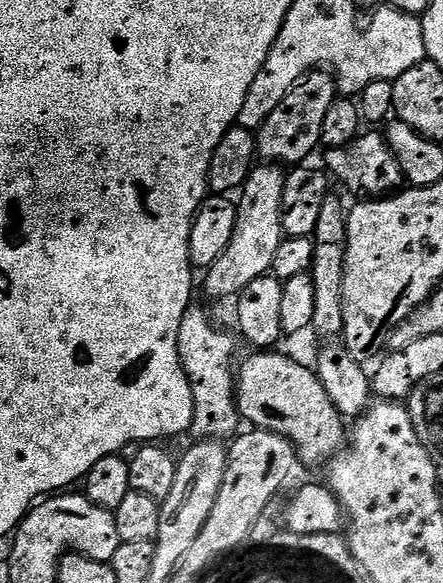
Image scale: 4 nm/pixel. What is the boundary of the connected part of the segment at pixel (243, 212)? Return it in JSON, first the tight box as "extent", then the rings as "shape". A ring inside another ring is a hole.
{"extent":[204,162,286,300],"shape":[[[264,162],[253,167],[252,173],[248,175],[248,181],[243,188],[239,189],[238,197],[240,196],[240,200],[235,201],[234,238],[230,238],[230,246],[226,246],[222,258],[218,258],[218,262],[214,262],[211,268],[207,269],[205,275],[208,277],[204,280],[204,292],[210,299],[224,300],[227,296],[235,298],[239,296],[242,290],[246,290],[246,286],[250,286],[250,282],[254,282],[254,278],[262,278],[271,273],[274,254],[278,254],[278,246],[286,238],[282,226],[284,178],[285,173],[279,167]]]}

